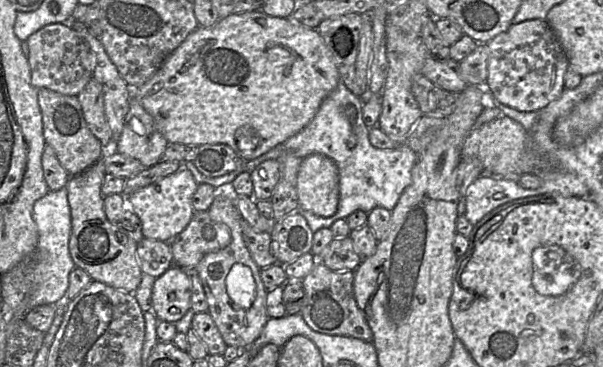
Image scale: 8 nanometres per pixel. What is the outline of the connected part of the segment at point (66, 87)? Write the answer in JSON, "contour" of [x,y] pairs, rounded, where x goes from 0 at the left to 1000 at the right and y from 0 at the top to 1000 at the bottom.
{"contour":[[[114,63],[70,74],[46,106],[51,223],[60,240],[80,240],[106,259],[128,262],[153,213],[158,153],[143,109]]]}

